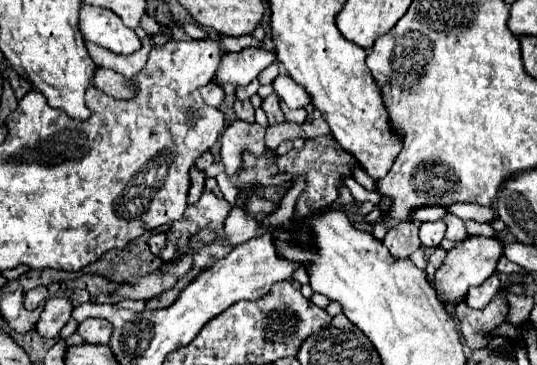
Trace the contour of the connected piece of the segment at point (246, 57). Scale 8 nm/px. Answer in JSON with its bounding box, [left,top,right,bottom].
[217,48,275,86]

